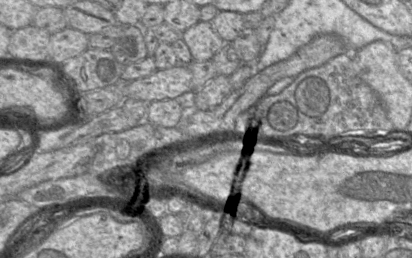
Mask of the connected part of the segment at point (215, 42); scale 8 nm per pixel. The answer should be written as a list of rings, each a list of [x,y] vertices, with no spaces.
[[[199,21],[182,33],[193,61],[208,61],[224,46],[225,41],[213,30],[210,22]]]

